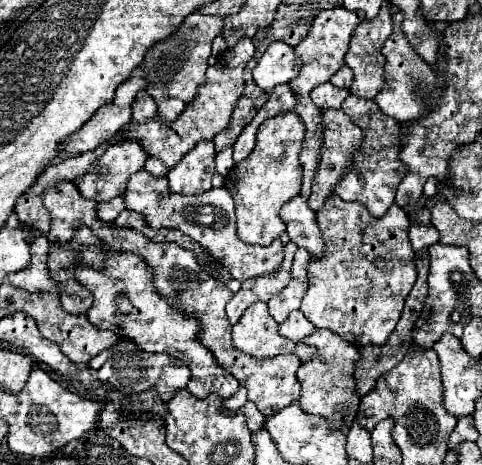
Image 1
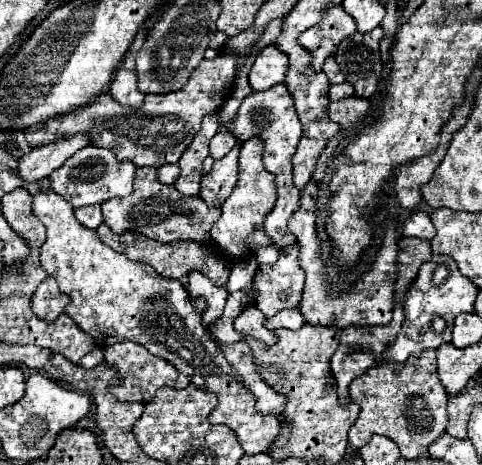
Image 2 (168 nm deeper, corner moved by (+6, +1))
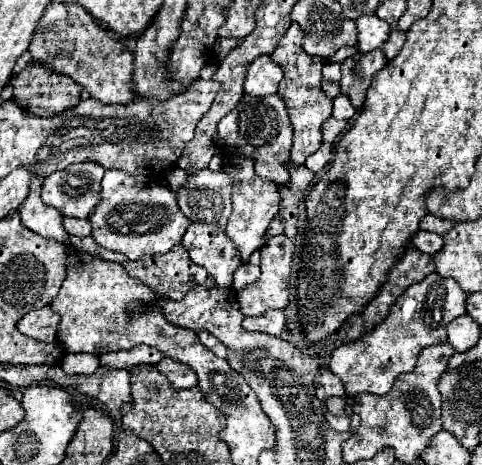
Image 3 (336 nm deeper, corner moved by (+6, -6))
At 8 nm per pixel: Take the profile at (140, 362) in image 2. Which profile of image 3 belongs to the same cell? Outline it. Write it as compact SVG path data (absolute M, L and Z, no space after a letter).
M162 358L158 364L156 364L156 370L162 372L170 384L178 390L182 388L192 388L198 384L198 378L194 376L194 372L190 372L190 368L186 368L184 364L178 364L176 360L170 360L170 358Z

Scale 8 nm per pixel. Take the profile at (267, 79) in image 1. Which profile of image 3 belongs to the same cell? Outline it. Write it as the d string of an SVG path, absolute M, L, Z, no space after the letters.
M266 54L258 56L246 74L244 92L248 96L270 96L278 92L278 84L284 76L284 70Z

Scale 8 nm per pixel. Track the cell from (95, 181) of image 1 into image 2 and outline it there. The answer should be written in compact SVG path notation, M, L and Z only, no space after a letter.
M88 145L86 149L80 149L78 153L74 153L74 157L70 157L60 169L56 169L48 177L48 181L50 181L50 189L60 197L64 197L72 207L86 207L86 205L100 205L110 197L130 195L134 171L136 167L130 165L130 161L118 163L110 149Z

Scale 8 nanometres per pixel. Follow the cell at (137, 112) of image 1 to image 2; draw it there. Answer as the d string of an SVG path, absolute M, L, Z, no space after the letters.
M120 65L120 69L116 71L114 81L110 83L112 99L116 99L118 103L128 105L128 107L140 107L144 103L144 95L138 91L136 83L138 83L136 71L126 69L124 65Z

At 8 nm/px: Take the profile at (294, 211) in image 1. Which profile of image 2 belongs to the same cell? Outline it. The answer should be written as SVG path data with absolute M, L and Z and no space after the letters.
M274 85L266 91L252 91L240 105L236 117L228 123L228 131L240 139L240 137L260 137L264 143L264 167L276 177L276 189L278 199L274 209L264 219L266 237L270 237L270 243L278 249L296 243L296 237L288 229L288 217L298 209L300 205L300 191L292 183L292 155L296 153L296 145L302 137L302 125L298 121L298 113L294 109L294 101L286 89L286 85Z

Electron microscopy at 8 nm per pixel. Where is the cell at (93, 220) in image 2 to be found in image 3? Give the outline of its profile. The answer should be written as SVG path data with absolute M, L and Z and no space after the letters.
M64 218L64 228L70 236L90 236L92 234L92 224L88 218Z

